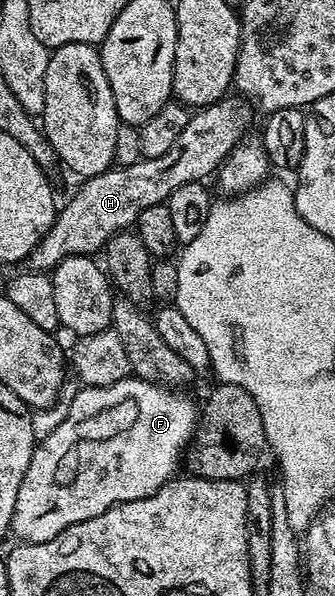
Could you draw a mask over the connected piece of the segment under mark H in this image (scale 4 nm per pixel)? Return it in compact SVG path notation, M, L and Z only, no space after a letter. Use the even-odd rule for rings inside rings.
M224 99L215 105L206 105L204 109L192 112L189 123L185 123L185 131L177 135L176 142L173 143L173 147L169 147L169 151L165 151L165 155L145 157L132 165L115 165L101 175L86 178L75 198L64 209L62 206L56 212L55 222L52 223L50 231L43 236L41 244L30 255L30 268L35 271L50 271L57 263L61 263L61 259L69 259L73 255L98 254L98 249L100 252L112 235L130 230L138 222L141 211L166 203L169 195L173 195L173 191L177 191L177 187L184 183L206 182L207 176L211 172L212 176L227 160L235 146L246 138L243 136L251 125L251 113L246 109L248 106L242 100L231 100Z

